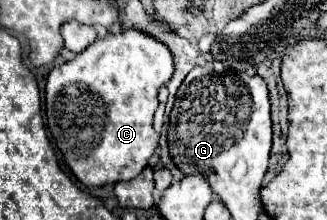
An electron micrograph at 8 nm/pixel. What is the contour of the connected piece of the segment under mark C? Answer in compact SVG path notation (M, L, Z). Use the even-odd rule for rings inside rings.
M131 28L95 40L71 62L55 66L45 86L47 128L71 174L83 186L105 186L135 178L157 148L153 114L157 90L169 82L173 58L165 44Z

